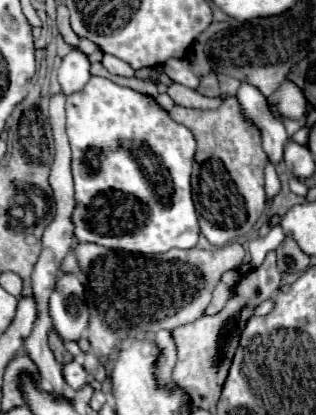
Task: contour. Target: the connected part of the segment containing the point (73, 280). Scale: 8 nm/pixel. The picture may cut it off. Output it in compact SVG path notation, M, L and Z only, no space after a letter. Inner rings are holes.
M74 274L60 276L48 304L50 318L60 338L64 342L80 340L88 326L88 306L80 278Z

